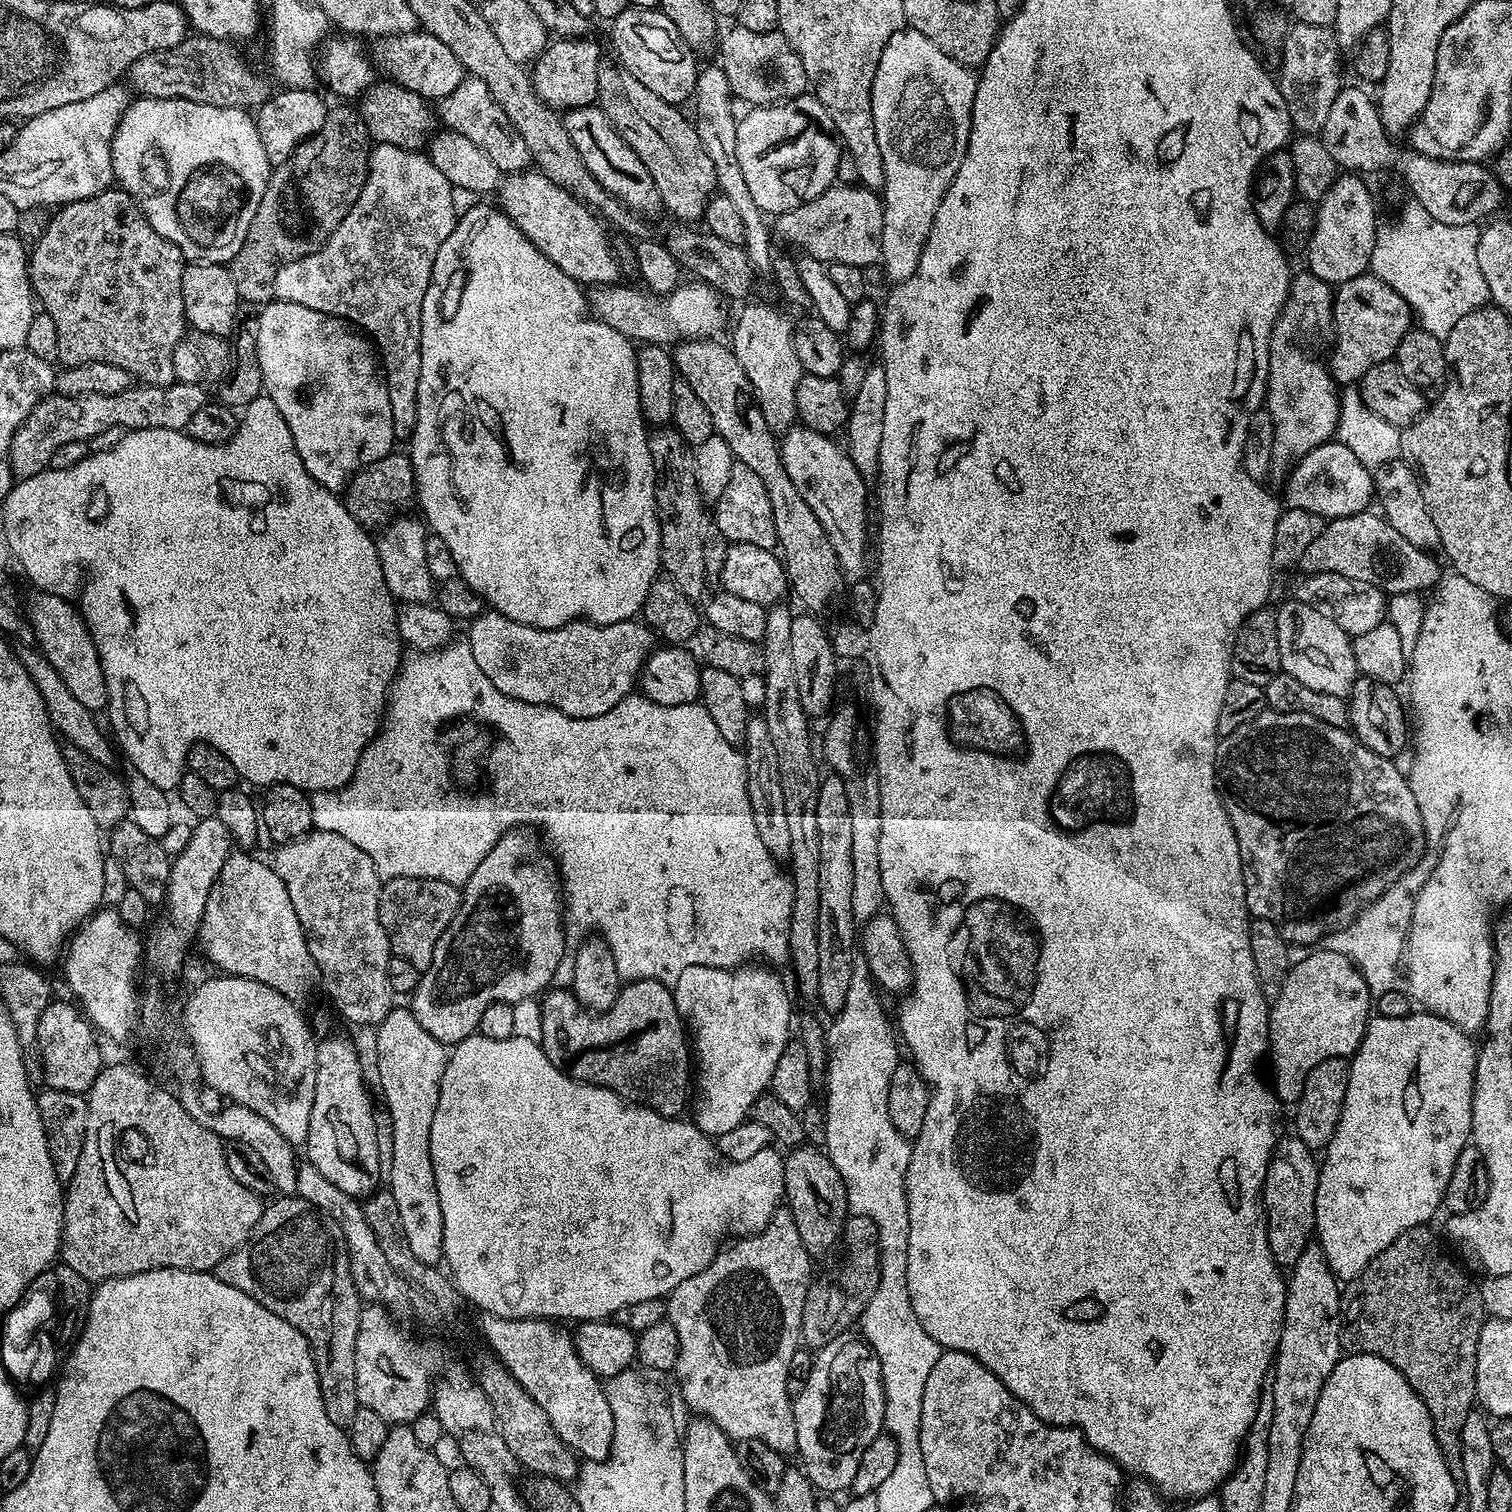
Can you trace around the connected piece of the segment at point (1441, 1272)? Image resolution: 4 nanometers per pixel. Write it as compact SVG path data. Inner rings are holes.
M1421 1226L1411 1228L1402 1233L1401 1236L1393 1236L1391 1242L1384 1245L1384 1249L1377 1252L1376 1257L1368 1262L1366 1270L1362 1270L1355 1280L1347 1285L1346 1291L1342 1296L1342 1327L1340 1329L1340 1347L1345 1353L1365 1352L1374 1354L1390 1366L1394 1366L1410 1382L1410 1386L1422 1398L1426 1410L1432 1419L1432 1425L1436 1431L1436 1441L1440 1447L1442 1458L1446 1458L1446 1470L1450 1470L1450 1478L1454 1478L1456 1485L1466 1482L1466 1469L1462 1466L1462 1426L1466 1426L1466 1418L1474 1411L1474 1405L1477 1403L1476 1398L1476 1355L1478 1354L1478 1334L1482 1330L1486 1313L1484 1303L1480 1297L1480 1290L1477 1281L1471 1280L1450 1257L1444 1253L1442 1245L1436 1241L1436 1236L1431 1232L1431 1227Z

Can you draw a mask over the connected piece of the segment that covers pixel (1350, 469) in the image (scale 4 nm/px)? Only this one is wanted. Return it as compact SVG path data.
M1331 440L1306 454L1287 475L1285 503L1292 508L1318 514L1325 520L1353 516L1365 511L1374 500L1373 473L1344 443Z

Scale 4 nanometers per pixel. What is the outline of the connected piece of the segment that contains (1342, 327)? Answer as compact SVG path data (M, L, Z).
M1365 274L1337 285L1333 295L1334 352L1331 351L1328 358L1329 375L1339 385L1355 385L1370 366L1378 366L1395 357L1398 342L1402 342L1413 324L1412 309L1402 294L1386 286L1377 276Z

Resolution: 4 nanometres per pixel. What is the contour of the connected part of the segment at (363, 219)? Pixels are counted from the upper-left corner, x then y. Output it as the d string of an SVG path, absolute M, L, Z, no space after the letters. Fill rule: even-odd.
M376 144L368 154L368 177L362 186L362 194L358 194L358 202L350 206L350 214L342 218L334 234L330 234L318 251L298 262L282 266L272 287L275 299L298 302L298 306L310 306L310 310L318 310L327 316L339 316L371 337L382 357L394 434L400 442L411 441L418 422L418 378L422 374L422 298L426 298L426 290L430 286L434 258L438 258L442 242L450 238L458 219L452 195L454 189L446 174L442 174L442 170L438 170L438 166L434 166L432 159L423 151L411 152L402 146Z

